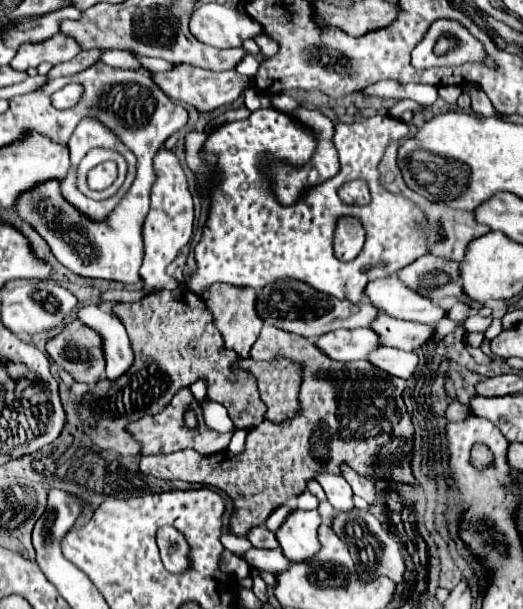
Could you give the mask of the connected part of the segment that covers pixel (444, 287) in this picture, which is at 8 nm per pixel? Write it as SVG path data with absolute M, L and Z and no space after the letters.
M424 254L422 258L414 260L410 266L398 270L398 278L416 292L426 290L428 298L462 296L458 262L446 262L442 258L434 258L432 254Z

